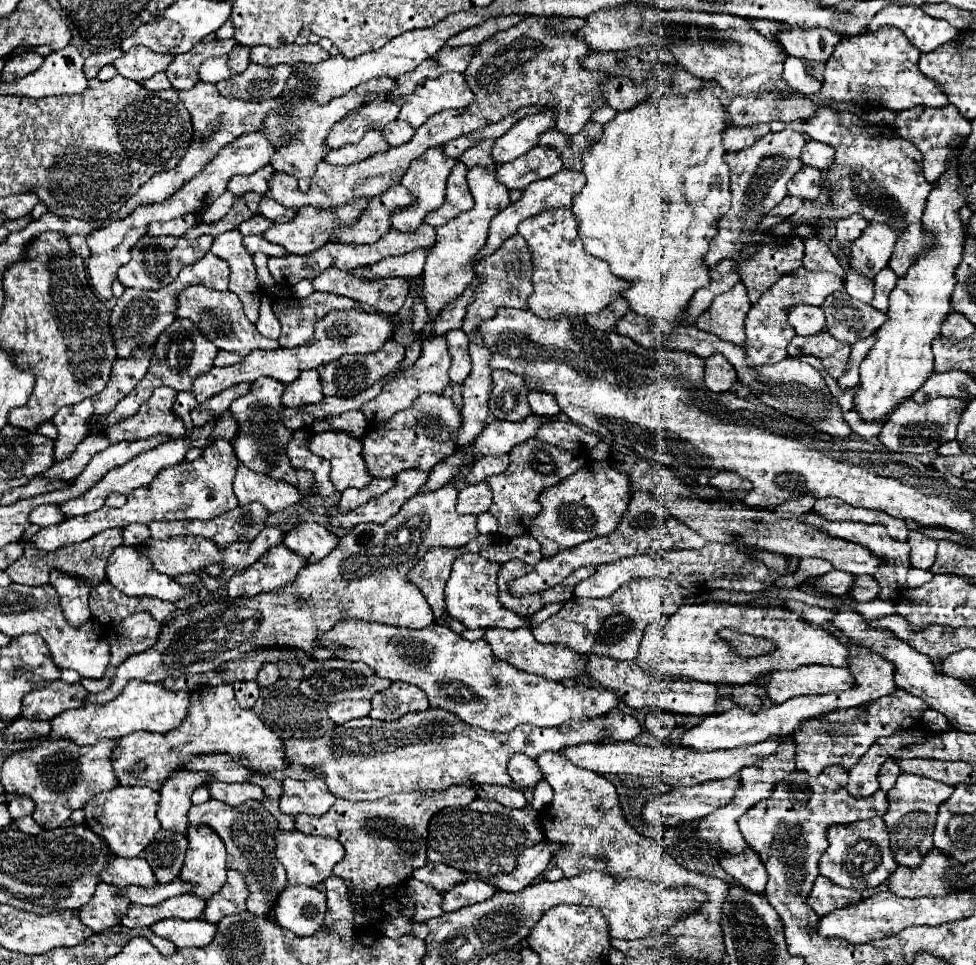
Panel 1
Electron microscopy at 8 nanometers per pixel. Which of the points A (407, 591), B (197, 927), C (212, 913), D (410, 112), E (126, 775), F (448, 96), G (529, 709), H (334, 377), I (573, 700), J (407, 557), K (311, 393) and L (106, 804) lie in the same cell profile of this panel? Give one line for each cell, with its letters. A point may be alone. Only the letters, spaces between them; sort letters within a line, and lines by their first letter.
A J
B
C
D F
E
G I
H
K
L

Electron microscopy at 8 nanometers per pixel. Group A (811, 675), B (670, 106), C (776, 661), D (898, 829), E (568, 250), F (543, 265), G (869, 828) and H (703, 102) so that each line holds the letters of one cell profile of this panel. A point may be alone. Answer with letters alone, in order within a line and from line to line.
A
B H
C
D
E F
G

